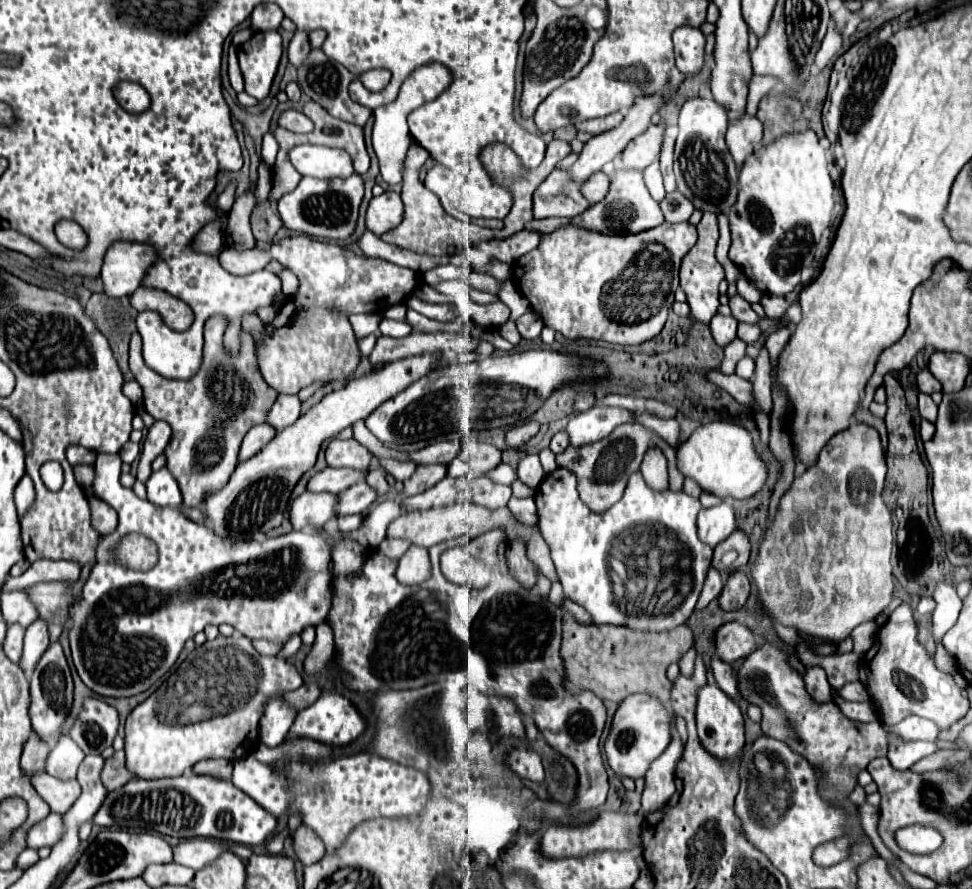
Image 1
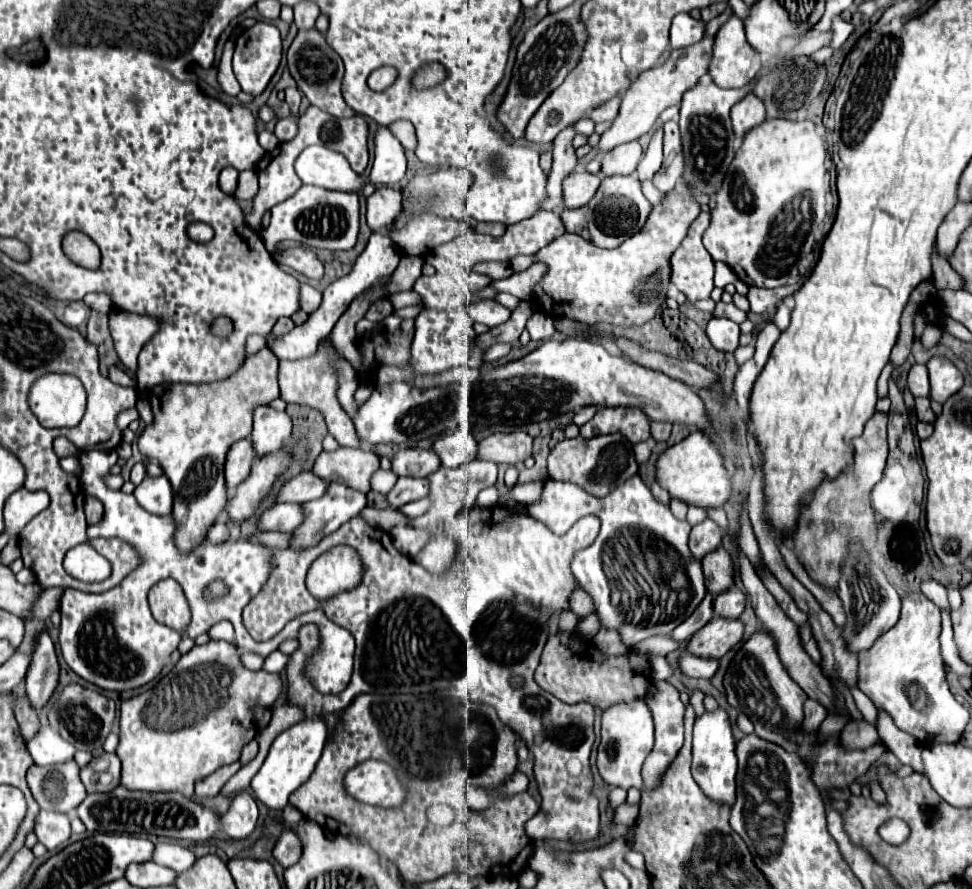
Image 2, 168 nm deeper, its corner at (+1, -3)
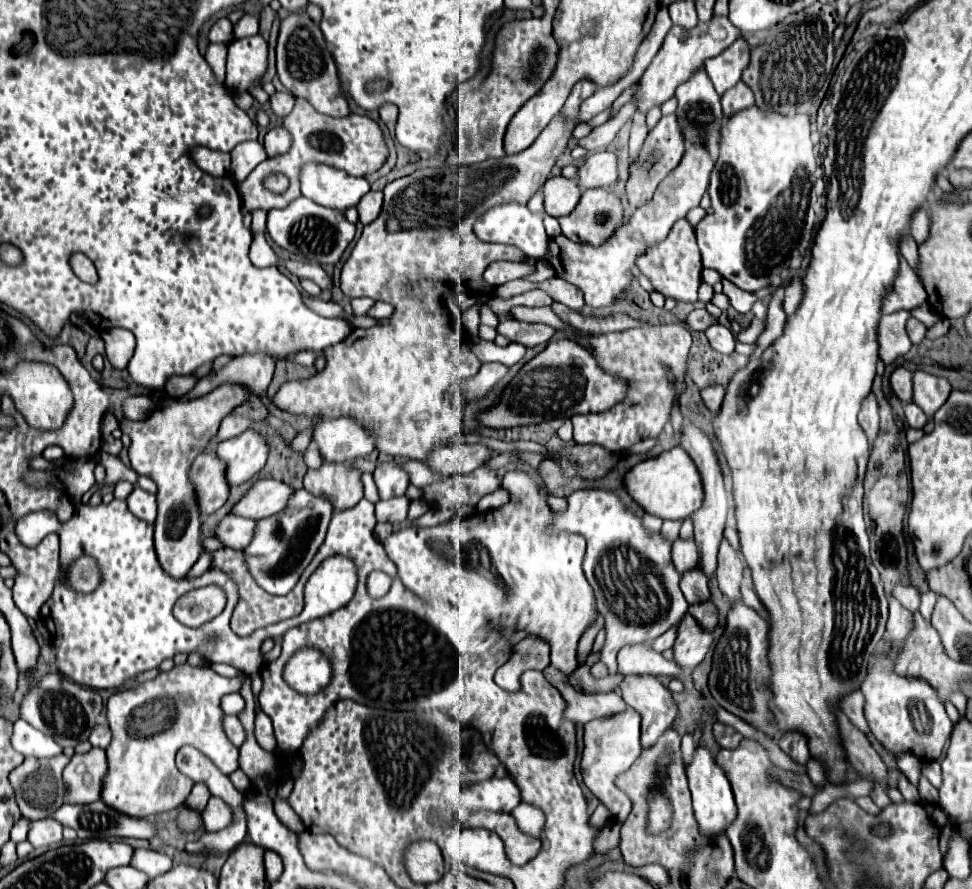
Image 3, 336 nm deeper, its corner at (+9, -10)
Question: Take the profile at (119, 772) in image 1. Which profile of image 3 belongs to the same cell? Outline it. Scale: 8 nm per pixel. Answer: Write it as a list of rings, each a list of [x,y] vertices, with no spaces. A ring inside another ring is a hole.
[[[92,748],[86,754],[74,754],[64,768],[66,802],[90,804],[100,798],[102,778],[106,774],[106,754],[102,748]]]

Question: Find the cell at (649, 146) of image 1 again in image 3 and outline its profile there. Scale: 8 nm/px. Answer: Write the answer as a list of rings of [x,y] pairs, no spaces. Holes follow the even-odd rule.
[[[594,152],[586,158],[586,162],[578,168],[578,186],[582,190],[588,188],[604,188],[614,184],[618,178],[618,158],[612,152]]]

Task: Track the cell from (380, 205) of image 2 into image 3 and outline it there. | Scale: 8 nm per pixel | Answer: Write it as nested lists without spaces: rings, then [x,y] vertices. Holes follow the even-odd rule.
[[[368,192],[366,196],[362,196],[362,200],[356,206],[360,222],[362,224],[370,224],[372,220],[378,218],[380,210],[382,210],[382,192]]]

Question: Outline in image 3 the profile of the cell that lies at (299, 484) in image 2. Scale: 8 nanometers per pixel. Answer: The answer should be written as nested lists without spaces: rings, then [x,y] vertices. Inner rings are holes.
[[[258,480],[254,486],[250,486],[242,494],[242,498],[234,504],[230,514],[252,518],[252,520],[260,520],[260,518],[278,514],[286,506],[292,492],[294,490],[284,482]]]

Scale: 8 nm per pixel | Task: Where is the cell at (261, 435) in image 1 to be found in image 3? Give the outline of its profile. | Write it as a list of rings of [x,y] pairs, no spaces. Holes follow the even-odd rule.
[[[200,454],[190,466],[190,480],[194,480],[194,492],[198,492],[198,506],[202,518],[216,512],[228,498],[228,482],[224,462],[216,454]]]

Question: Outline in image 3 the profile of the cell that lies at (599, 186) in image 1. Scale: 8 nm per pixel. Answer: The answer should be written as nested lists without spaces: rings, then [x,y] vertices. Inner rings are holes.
[[[564,176],[548,178],[542,186],[542,192],[544,192],[544,210],[554,218],[570,214],[582,196],[582,190],[578,188],[576,180]]]

